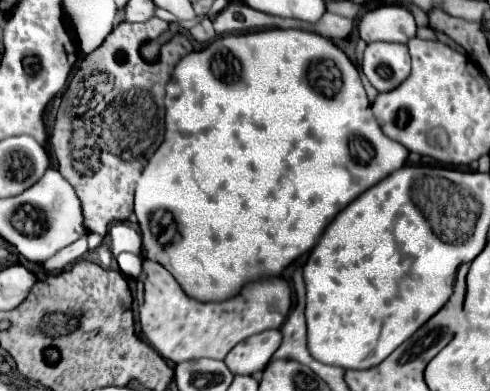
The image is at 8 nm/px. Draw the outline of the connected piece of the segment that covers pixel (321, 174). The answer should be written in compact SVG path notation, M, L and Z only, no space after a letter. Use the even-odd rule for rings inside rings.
M266 29L256 33L244 33L244 35L228 35L218 37L212 41L206 49L188 53L174 69L170 85L166 85L166 135L158 151L150 157L148 165L144 167L138 183L136 183L136 201L134 201L134 213L142 229L142 257L120 253L116 258L120 271L125 276L137 278L142 271L142 259L152 259L164 265L176 281L182 285L182 289L192 295L198 301L218 301L228 299L230 295L238 293L240 287L256 279L260 275L278 275L284 271L288 263L292 263L302 253L310 251L324 229L330 225L330 221L360 193L388 177L390 173L404 167L408 159L408 149L400 143L388 139L378 123L376 117L370 111L370 101L366 97L366 91L362 87L360 75L354 67L354 63L340 51L336 45L332 45L326 37L318 33L308 33L300 29ZM232 57L238 61L240 67L232 67Z

